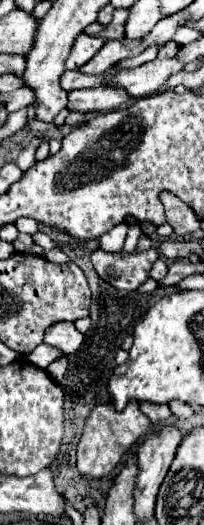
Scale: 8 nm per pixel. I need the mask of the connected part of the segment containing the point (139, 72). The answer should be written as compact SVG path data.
M155 58L135 70L119 70L105 82L105 86L125 88L125 92L129 92L129 96L143 98L143 96L165 90L167 78L171 74L179 72L181 68L183 68L183 64L175 58L167 58L167 60Z

